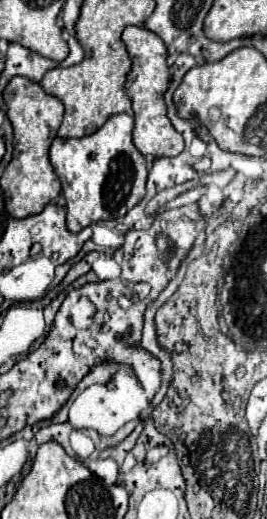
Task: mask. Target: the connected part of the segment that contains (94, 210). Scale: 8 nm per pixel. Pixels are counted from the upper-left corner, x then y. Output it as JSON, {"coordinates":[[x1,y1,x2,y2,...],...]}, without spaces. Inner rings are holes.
{"coordinates":[[119,113,109,117,107,123,93,135,79,139,53,139,49,159,63,185,63,195,67,201,67,229,71,233,79,233,87,225,103,219,123,217,141,201,141,197,145,197,149,171,145,157,133,145,131,133,133,117]]}

